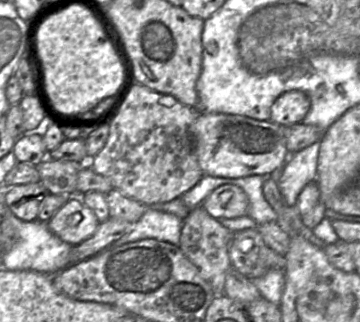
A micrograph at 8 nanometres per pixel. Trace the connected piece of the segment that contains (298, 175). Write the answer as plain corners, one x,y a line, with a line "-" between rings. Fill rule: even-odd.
320,141
289,156
277,182
285,203
292,207
303,188
316,181

